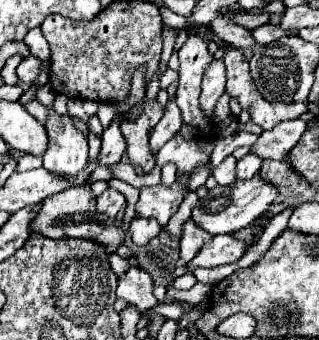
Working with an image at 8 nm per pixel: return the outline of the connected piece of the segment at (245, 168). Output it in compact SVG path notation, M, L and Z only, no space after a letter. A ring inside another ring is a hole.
M246 154L236 162L236 176L238 178L252 178L262 166L262 160L254 154Z

